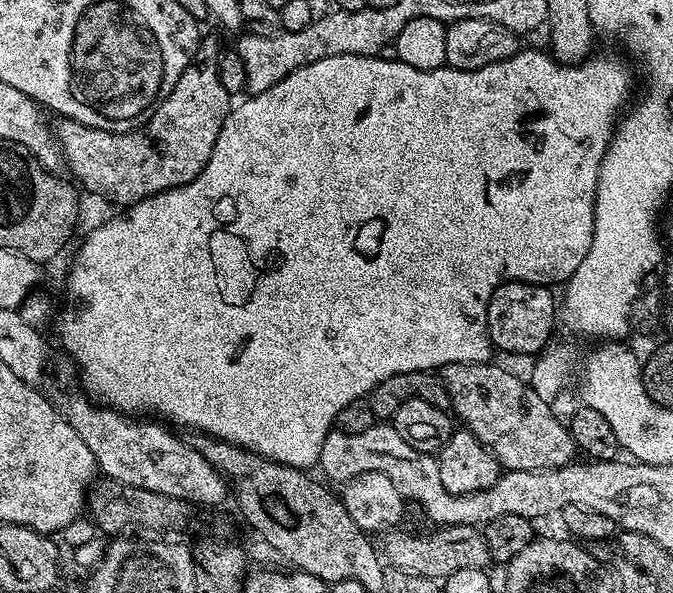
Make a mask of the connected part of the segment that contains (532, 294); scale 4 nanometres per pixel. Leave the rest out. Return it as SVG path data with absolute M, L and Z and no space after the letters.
M504 280L494 290L488 303L488 339L504 352L534 352L540 354L549 347L552 327L558 322L558 300L552 297L553 289L546 284L531 284L525 280Z

